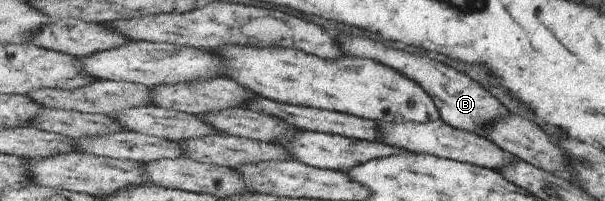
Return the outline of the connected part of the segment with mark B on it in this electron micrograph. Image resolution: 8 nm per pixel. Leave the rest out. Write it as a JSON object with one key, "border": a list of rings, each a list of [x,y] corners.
{"border":[[[339,35],[337,37],[339,47],[343,49],[343,53],[361,59],[373,59],[379,63],[385,63],[389,67],[393,67],[395,71],[411,77],[415,83],[423,86],[423,89],[430,93],[434,98],[436,105],[442,115],[443,121],[449,123],[451,127],[462,129],[475,133],[475,135],[483,135],[483,127],[497,119],[497,117],[505,117],[509,115],[507,109],[495,99],[491,97],[481,85],[475,83],[475,79],[471,79],[467,73],[447,65],[447,63],[439,63],[423,53],[411,53],[411,51],[401,51],[395,47],[389,47],[381,41],[375,41],[373,37],[355,37],[355,35]]]}

